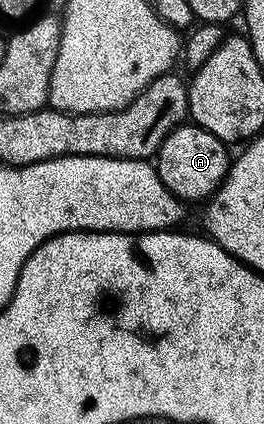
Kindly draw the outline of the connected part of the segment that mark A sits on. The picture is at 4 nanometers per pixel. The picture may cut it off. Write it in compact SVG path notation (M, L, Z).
M185 122L173 128L155 155L155 167L163 186L167 186L167 190L171 190L171 194L175 194L182 202L208 201L229 172L231 155L229 156L225 148L228 148L226 141L215 138L215 134L197 127L192 122Z

